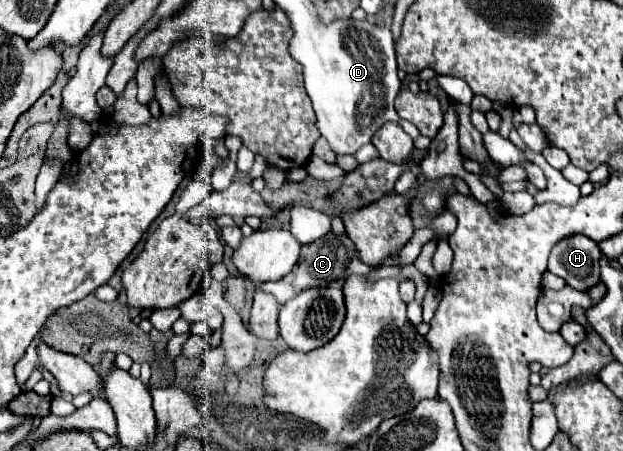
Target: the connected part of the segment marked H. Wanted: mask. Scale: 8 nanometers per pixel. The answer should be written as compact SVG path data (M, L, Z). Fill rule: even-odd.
M572 234L556 242L550 252L548 270L576 290L588 290L600 282L600 248L584 234Z

